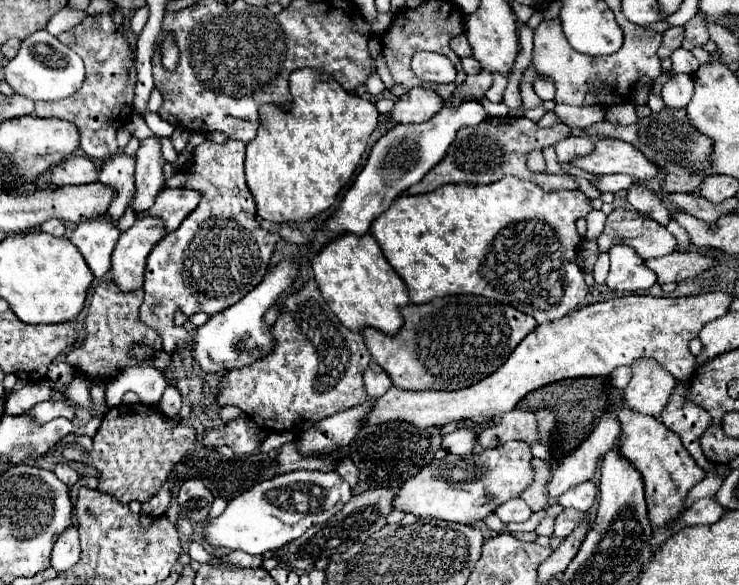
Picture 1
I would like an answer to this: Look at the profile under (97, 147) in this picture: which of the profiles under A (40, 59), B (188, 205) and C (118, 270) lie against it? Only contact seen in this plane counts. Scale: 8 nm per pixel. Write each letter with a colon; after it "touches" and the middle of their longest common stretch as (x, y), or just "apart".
A: touches (83, 78)
B: apart
C: apart

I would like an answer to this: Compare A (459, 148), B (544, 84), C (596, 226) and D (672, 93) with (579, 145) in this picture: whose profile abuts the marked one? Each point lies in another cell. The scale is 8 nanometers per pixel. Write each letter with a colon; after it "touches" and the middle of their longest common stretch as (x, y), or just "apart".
A: touches (562, 139)
B: apart
C: apart
D: apart

